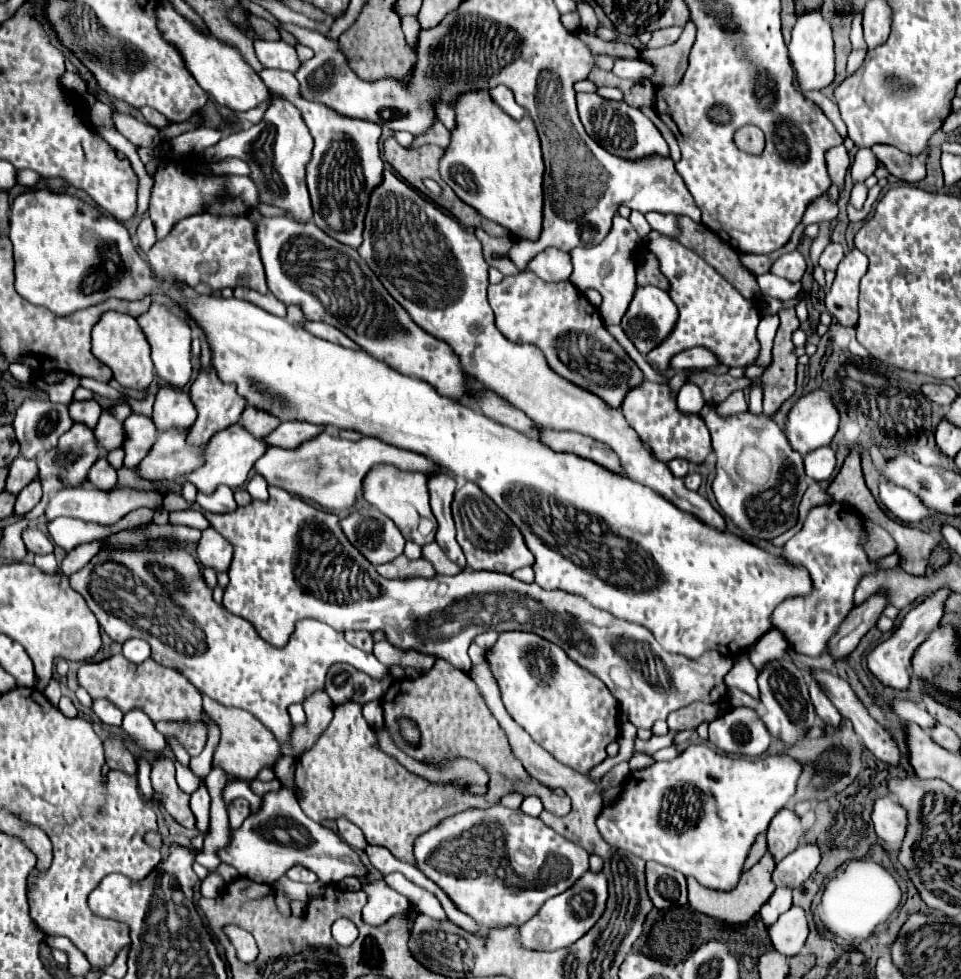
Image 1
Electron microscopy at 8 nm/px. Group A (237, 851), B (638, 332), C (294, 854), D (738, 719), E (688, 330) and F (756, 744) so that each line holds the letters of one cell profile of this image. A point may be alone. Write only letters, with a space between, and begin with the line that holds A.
A C
B
D F
E

